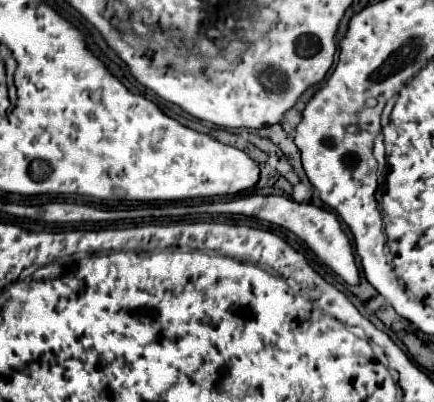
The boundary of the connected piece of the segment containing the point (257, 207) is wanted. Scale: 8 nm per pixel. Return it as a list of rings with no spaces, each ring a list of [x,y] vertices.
[[[251,194],[236,196],[230,200],[221,200],[213,204],[203,204],[195,212],[217,212],[217,214],[243,214],[243,216],[253,216],[271,224],[277,224],[289,232],[293,232],[299,240],[303,240],[309,250],[323,262],[327,264],[335,274],[339,274],[347,284],[359,284],[359,270],[355,266],[355,256],[353,248],[349,244],[349,238],[341,230],[341,224],[335,216],[335,212],[323,210],[313,204],[299,204],[287,196],[261,196],[261,194]]]

